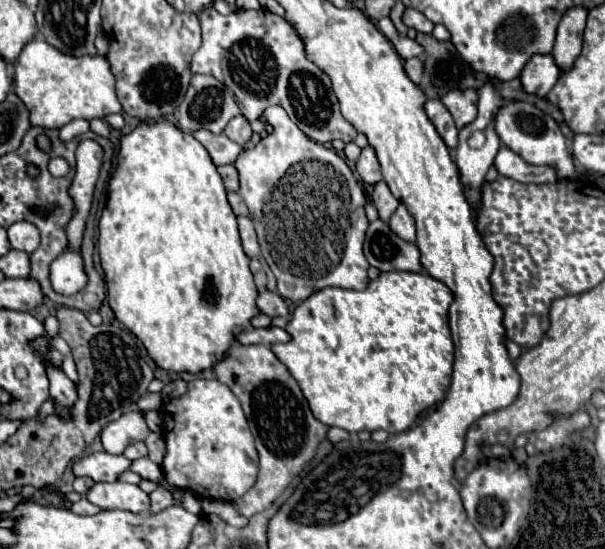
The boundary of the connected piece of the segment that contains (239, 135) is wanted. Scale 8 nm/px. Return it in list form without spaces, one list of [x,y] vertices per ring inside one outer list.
[[[238,115],[238,117],[234,117],[228,125],[226,125],[226,129],[224,129],[224,135],[228,137],[228,139],[232,139],[234,143],[238,143],[238,145],[244,145],[250,137],[252,137],[252,129],[250,129],[250,123],[248,123],[248,119],[244,117],[244,115]]]

